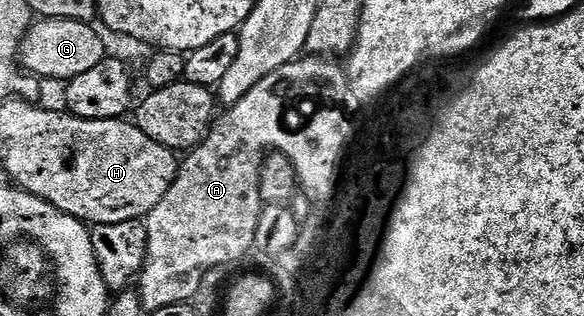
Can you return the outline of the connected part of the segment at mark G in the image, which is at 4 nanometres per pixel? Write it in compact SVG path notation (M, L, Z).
M43 18L35 21L22 35L21 69L39 80L55 78L59 84L65 84L80 76L80 72L88 72L88 68L100 64L100 60L108 54L101 36L93 28L89 22L77 22L72 19Z

